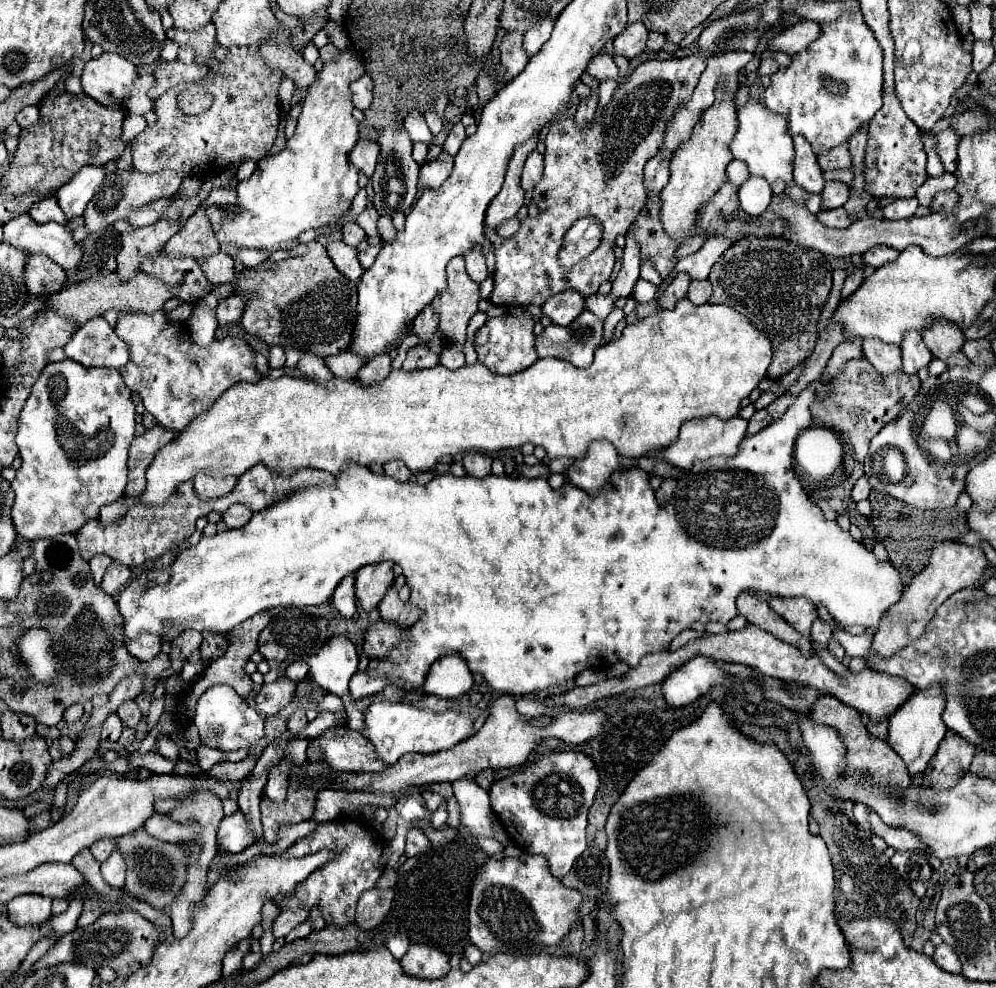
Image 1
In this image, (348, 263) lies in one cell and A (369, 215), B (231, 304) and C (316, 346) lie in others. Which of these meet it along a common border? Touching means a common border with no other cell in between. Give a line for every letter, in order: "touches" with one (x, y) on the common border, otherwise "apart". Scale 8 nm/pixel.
A: apart
B: apart
C: touches (334, 264)

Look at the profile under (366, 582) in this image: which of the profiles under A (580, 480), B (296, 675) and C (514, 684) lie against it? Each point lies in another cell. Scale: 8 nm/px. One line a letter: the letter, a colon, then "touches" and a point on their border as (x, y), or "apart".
A: apart
B: apart
C: touches (373, 563)

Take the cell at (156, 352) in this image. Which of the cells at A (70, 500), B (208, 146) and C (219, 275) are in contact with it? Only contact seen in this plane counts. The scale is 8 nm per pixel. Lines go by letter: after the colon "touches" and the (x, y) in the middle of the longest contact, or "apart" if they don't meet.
A: touches (123, 381)
B: apart
C: apart

